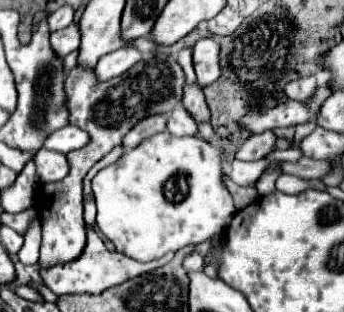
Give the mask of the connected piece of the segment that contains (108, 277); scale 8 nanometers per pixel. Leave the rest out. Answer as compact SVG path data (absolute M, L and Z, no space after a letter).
M115 147L111 153L107 153L103 159L99 160L84 178L83 181L83 195L85 199L84 203L84 221L86 225L86 245L83 249L83 253L73 259L73 261L67 261L67 263L57 263L53 267L41 267L39 269L39 275L43 279L43 283L55 293L55 295L65 295L65 293L101 293L105 291L105 287L111 287L111 285L119 285L127 279L133 279L133 277L139 277L143 273L149 273L153 269L159 269L163 265L167 265L175 253L167 253L163 255L161 259L153 259L153 261L137 261L137 259L131 259L127 255L117 255L117 253L111 253L105 249L103 241L99 241L99 235L95 233L95 224L96 224L96 207L95 199L93 199L93 191L91 189L91 182L95 175L107 165L115 163L123 153L123 147Z

